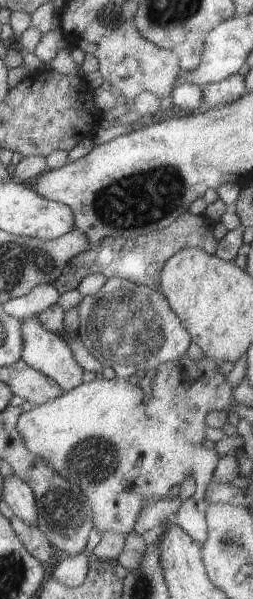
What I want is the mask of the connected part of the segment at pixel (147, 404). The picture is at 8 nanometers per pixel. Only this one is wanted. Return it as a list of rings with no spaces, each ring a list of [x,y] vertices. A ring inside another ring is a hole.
[[[185,355],[175,363],[161,364],[159,369],[150,373],[152,392],[143,396],[141,388],[134,379],[121,379],[116,375],[111,380],[91,380],[88,384],[79,384],[76,388],[62,393],[58,398],[41,405],[33,405],[31,410],[21,412],[16,423],[17,433],[23,445],[33,456],[43,460],[55,474],[65,478],[76,486],[80,494],[89,502],[93,526],[103,532],[127,535],[133,530],[133,524],[143,508],[143,503],[150,497],[165,498],[173,486],[177,486],[189,476],[195,481],[195,491],[183,500],[177,508],[172,521],[190,538],[203,545],[207,536],[205,512],[205,488],[213,479],[213,470],[219,456],[215,448],[202,446],[205,440],[205,416],[213,410],[226,414],[237,405],[233,399],[233,390],[225,376],[219,372],[219,363],[205,357],[189,360]]]

